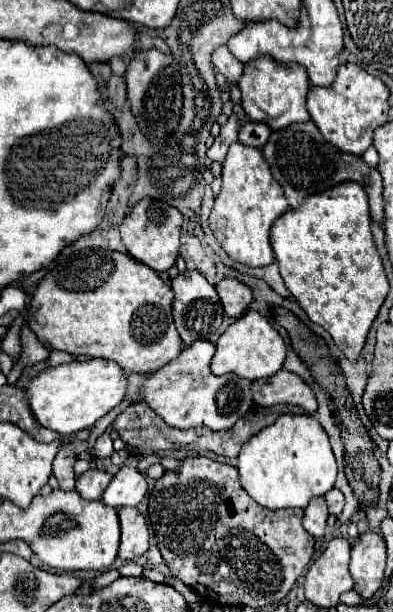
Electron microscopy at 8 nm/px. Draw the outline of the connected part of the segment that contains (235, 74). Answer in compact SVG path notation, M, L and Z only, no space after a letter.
M221 46L213 52L213 64L227 78L227 82L239 84L239 78L243 76L243 66L241 66L241 62L237 62L237 58L233 58L233 54L229 54L229 50L225 46Z

